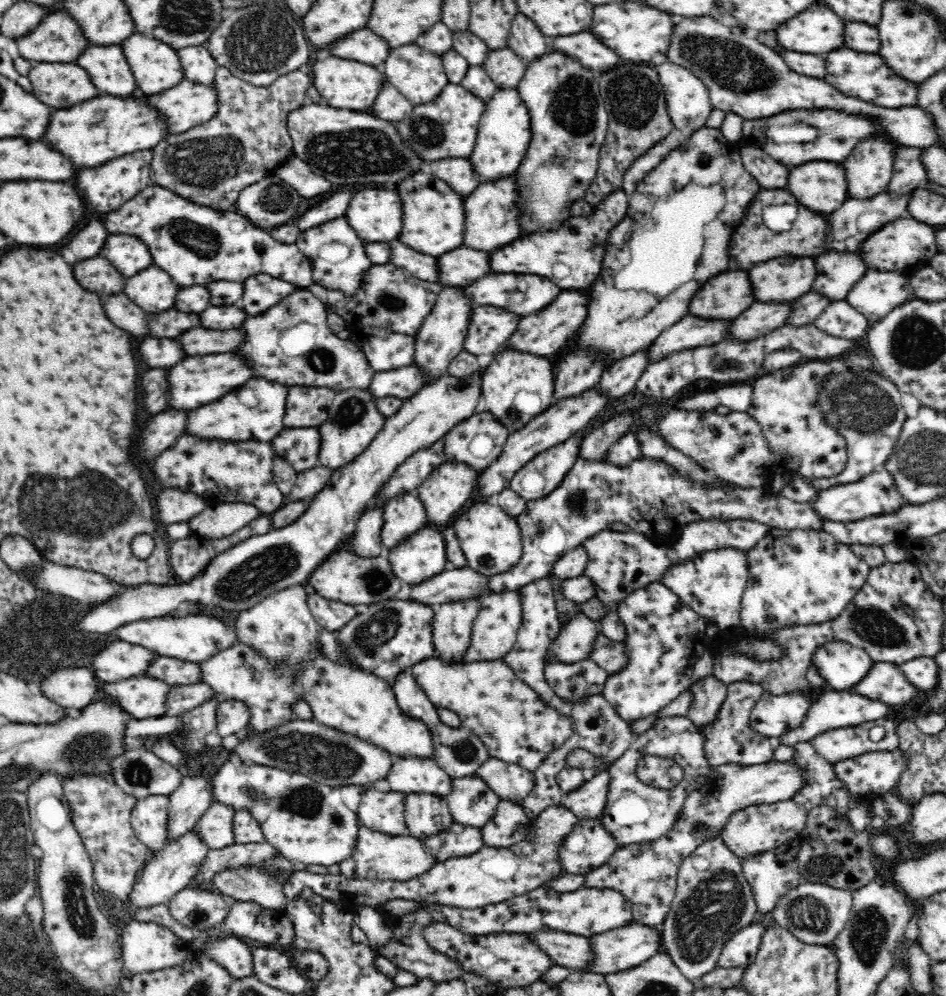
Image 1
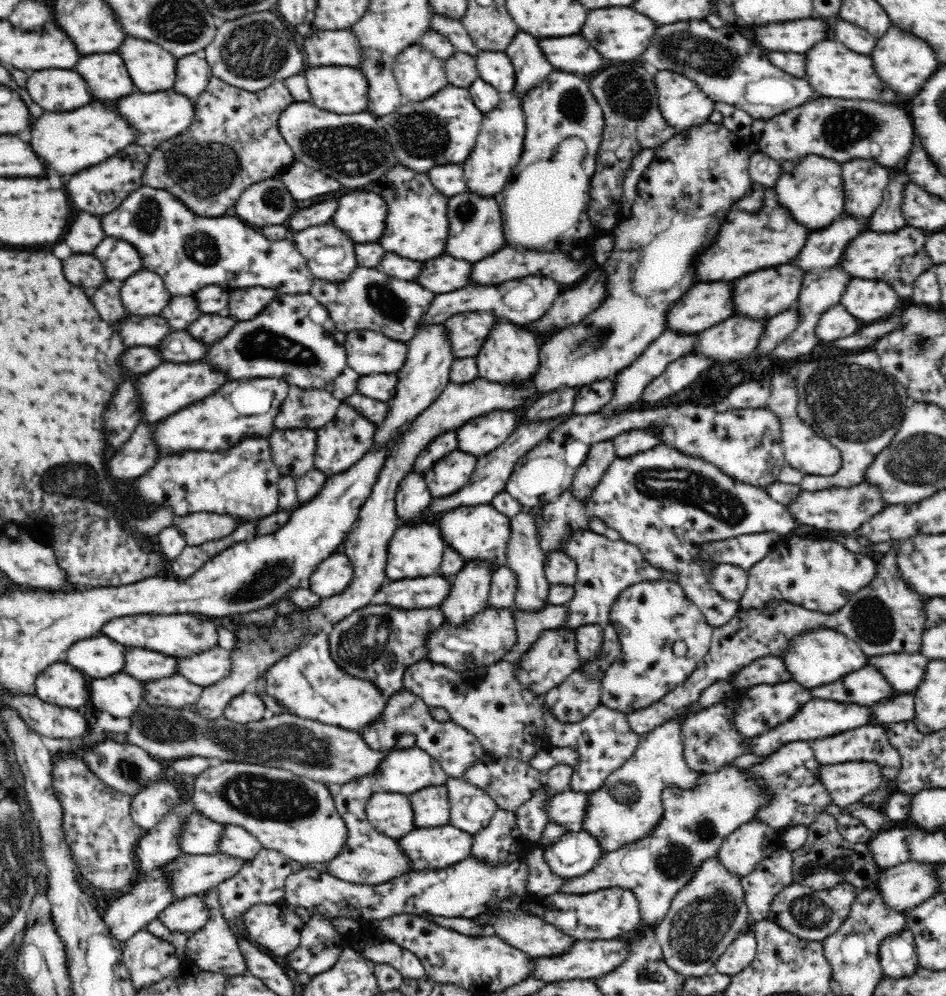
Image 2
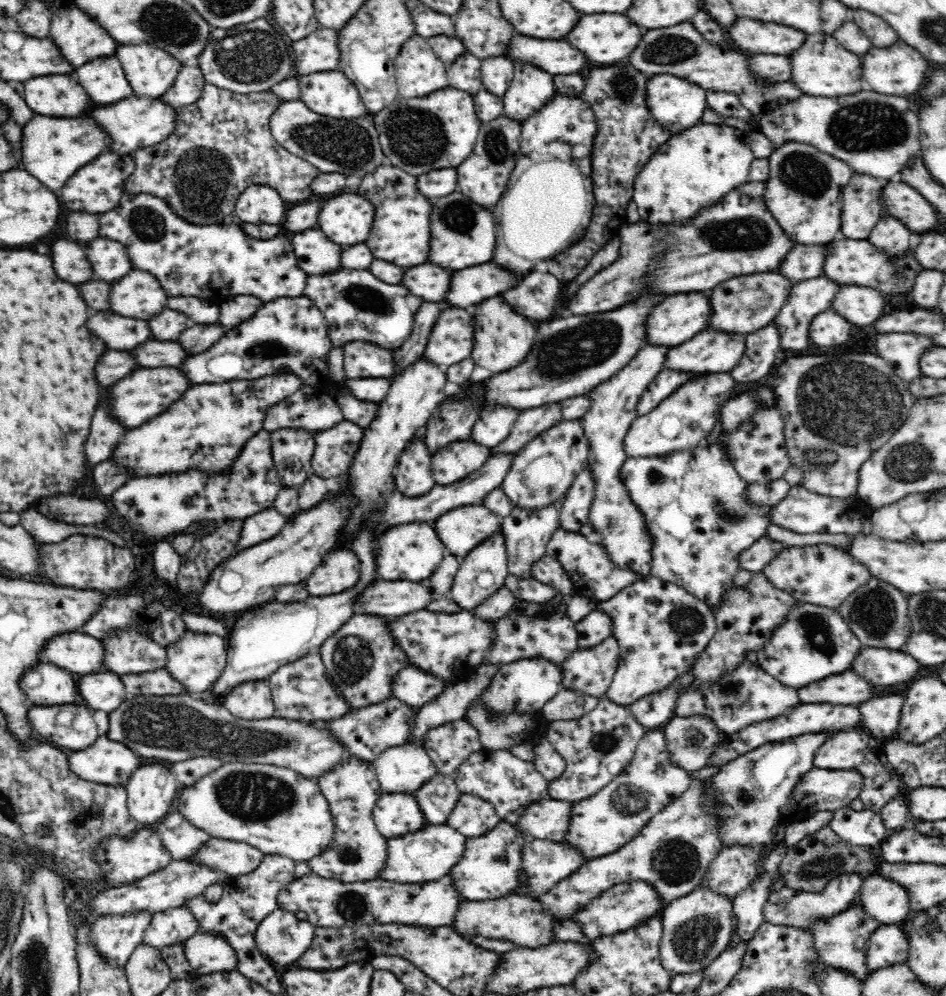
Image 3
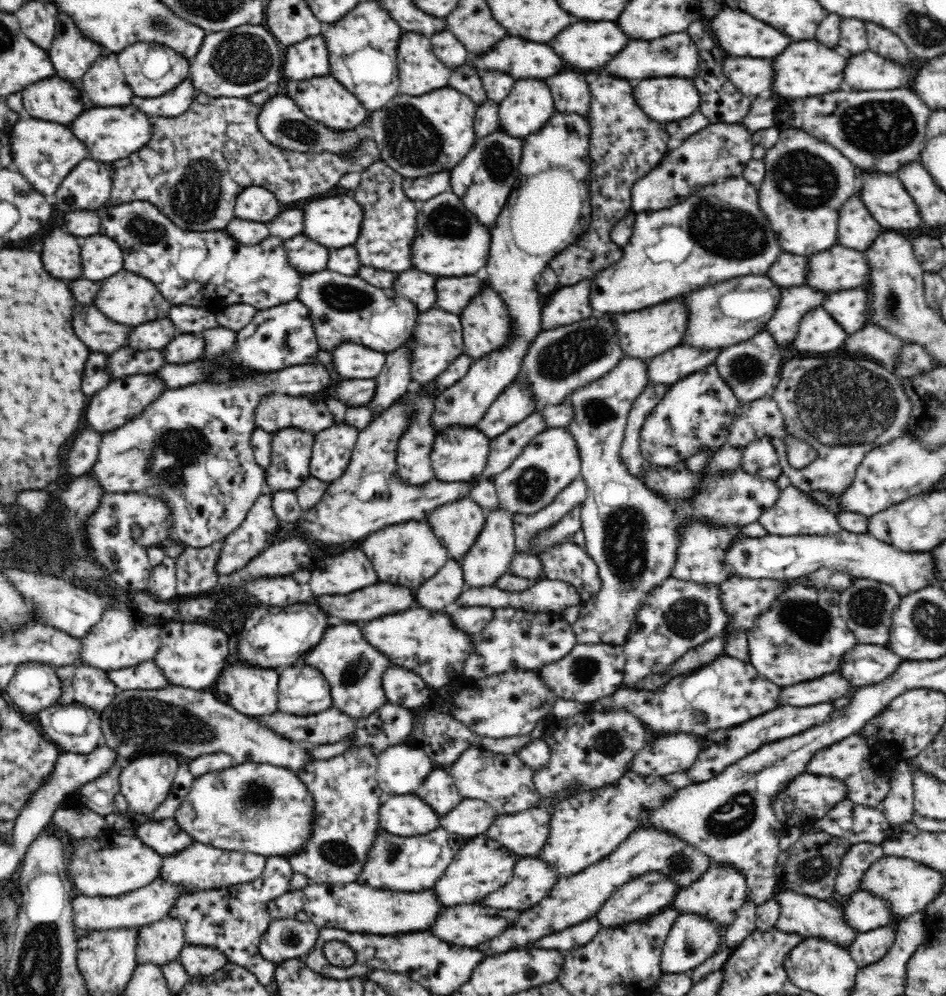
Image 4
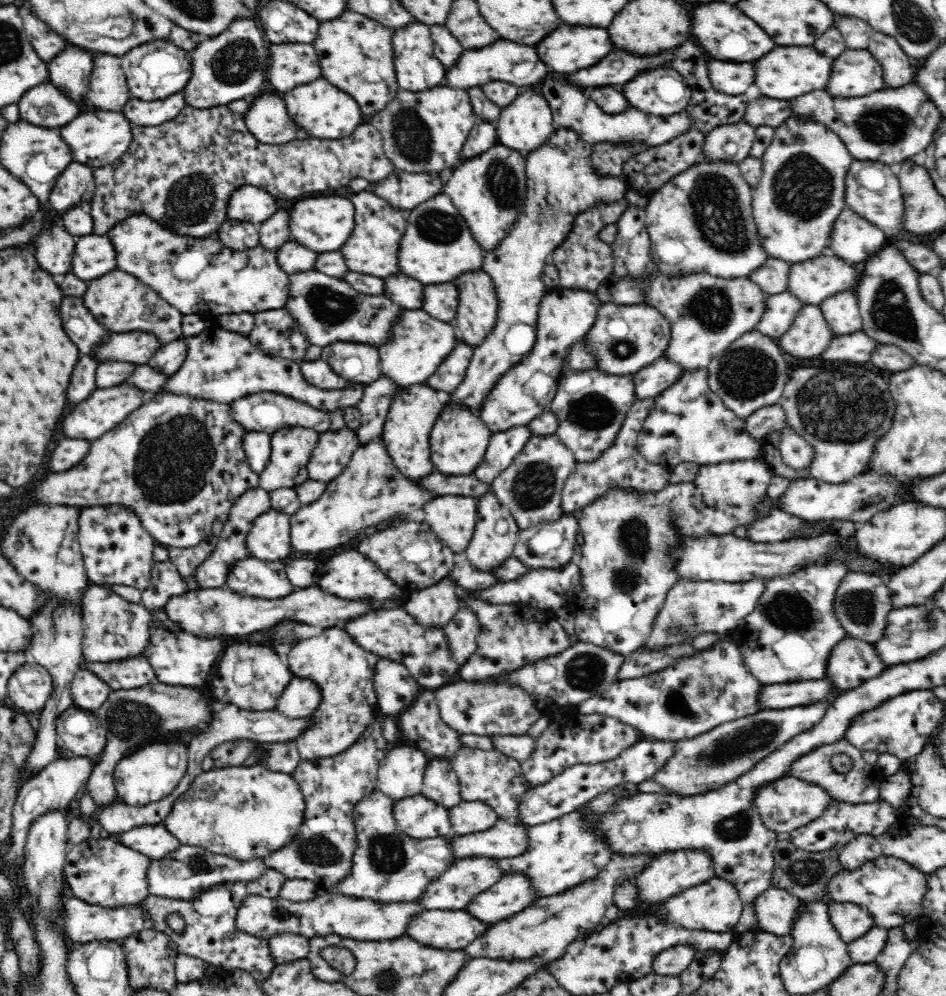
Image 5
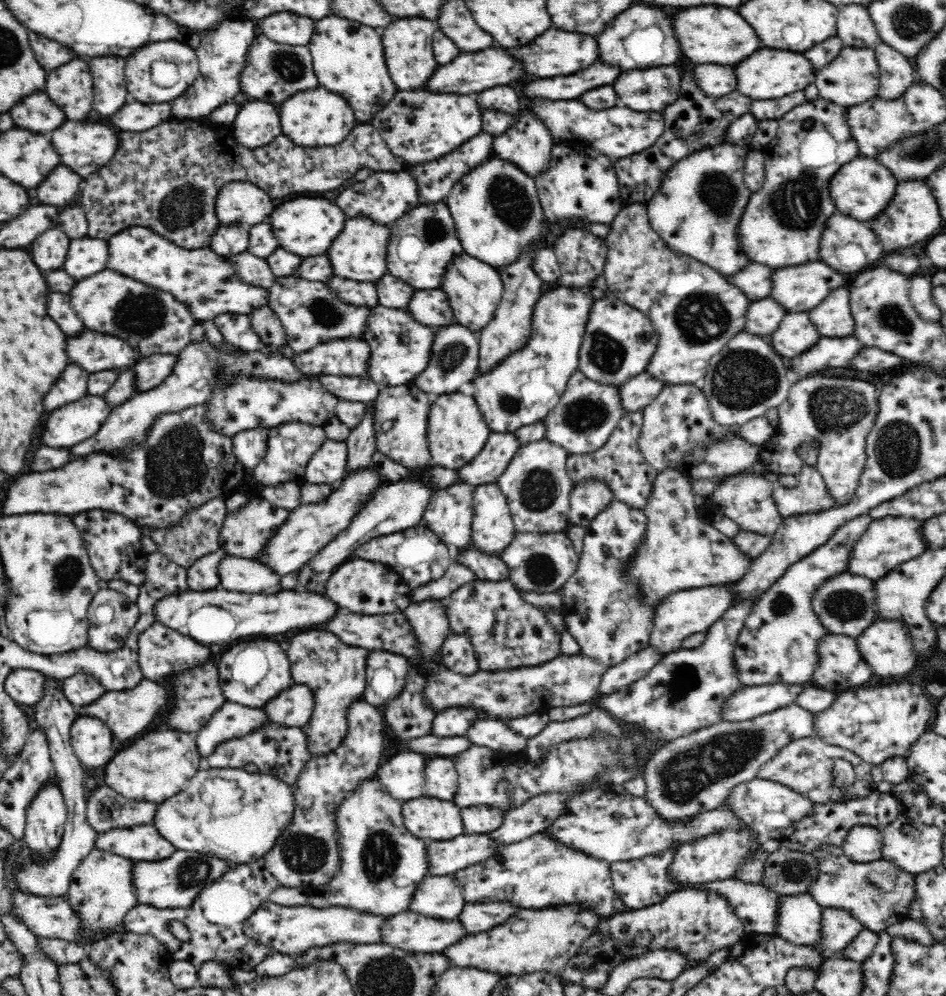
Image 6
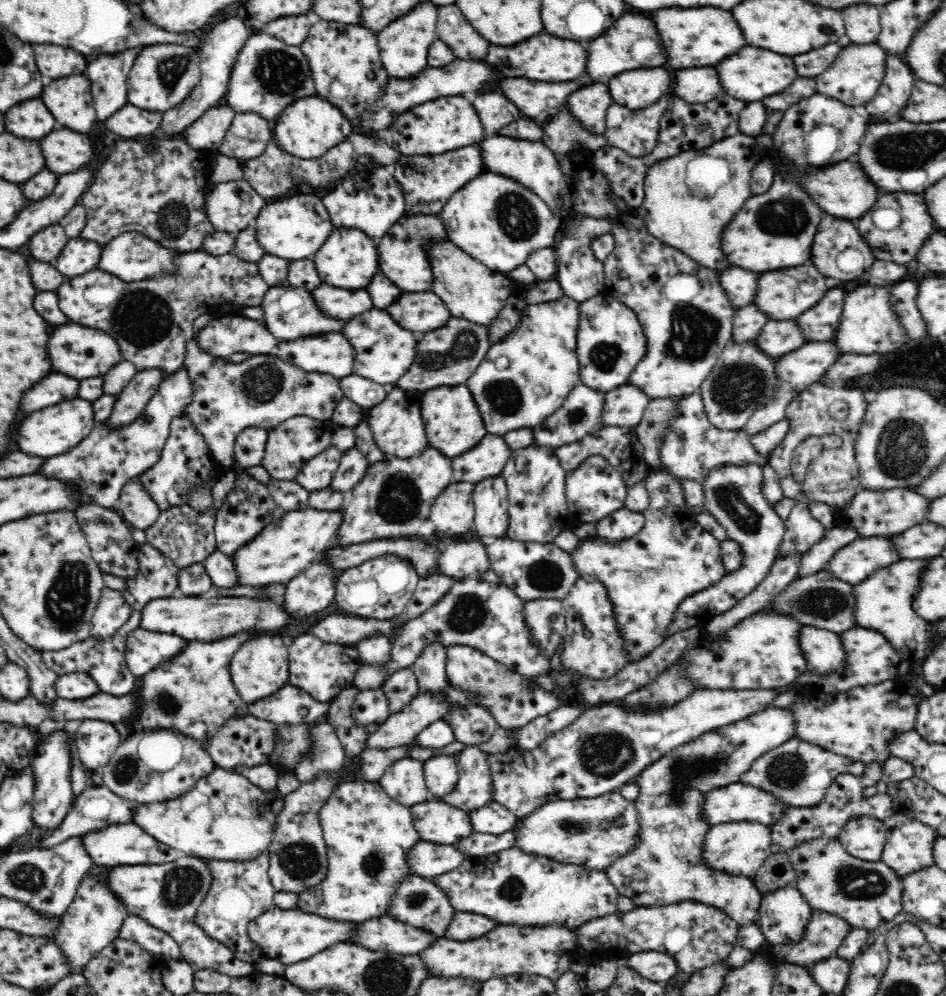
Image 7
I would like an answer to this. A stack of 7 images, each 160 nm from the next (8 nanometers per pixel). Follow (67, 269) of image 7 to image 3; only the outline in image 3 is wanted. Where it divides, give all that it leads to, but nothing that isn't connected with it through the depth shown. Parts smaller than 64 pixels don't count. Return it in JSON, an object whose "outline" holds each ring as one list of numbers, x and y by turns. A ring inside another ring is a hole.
{"outline":[[94,238,86,244,84,252,92,264,94,276,100,280,114,282,132,270,132,263,126,254,127,248,116,240]]}

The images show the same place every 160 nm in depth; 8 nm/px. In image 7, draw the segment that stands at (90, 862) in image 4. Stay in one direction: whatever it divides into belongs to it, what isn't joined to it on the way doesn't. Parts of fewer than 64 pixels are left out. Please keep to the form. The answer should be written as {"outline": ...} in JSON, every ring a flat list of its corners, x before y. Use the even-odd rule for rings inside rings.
{"outline":[[94,865,92,872,86,874,84,880,80,882,76,898,68,907,66,914,62,916,61,924,52,936,52,941,60,947,66,959,68,974,82,973,97,953,117,939,124,920,129,916,126,907,110,891,105,878,99,875,101,868]]}

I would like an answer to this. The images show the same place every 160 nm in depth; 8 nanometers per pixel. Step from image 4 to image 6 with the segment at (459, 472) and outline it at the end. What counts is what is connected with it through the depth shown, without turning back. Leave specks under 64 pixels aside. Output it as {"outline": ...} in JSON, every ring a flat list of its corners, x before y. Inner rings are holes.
{"outline":[[460,391,432,396,427,425,430,464,455,471,478,455,492,434,473,396]]}

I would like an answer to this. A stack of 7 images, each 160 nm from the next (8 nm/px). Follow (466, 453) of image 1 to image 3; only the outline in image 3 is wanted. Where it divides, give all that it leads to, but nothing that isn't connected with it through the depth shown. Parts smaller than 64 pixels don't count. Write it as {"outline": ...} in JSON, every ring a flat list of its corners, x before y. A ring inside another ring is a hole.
{"outline":[[486,405,480,418,473,424,472,440,488,449,496,447,508,436,520,411,504,405]]}

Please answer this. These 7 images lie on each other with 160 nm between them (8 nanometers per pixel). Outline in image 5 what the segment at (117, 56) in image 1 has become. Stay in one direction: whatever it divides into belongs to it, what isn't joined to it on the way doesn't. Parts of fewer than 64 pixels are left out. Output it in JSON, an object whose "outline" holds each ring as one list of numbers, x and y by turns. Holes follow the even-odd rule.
{"outline":[[102,54,94,60,88,100,96,108,121,112,122,107,132,97,120,66,123,66,122,60,118,56,110,56,110,54]]}

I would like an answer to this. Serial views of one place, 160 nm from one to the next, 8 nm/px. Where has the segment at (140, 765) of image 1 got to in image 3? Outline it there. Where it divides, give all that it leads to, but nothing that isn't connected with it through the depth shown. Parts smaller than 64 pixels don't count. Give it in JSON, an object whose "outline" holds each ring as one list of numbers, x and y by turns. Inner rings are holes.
{"outline":[[100,735,88,748,68,751,68,767,85,781,123,785,142,760,124,744]]}

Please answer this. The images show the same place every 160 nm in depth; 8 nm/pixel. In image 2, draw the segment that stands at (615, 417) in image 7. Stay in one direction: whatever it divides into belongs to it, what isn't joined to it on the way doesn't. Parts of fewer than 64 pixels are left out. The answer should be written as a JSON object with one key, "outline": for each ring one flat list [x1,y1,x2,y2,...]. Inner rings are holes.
{"outline":[[736,315,696,334,698,340,692,355,712,359,714,364,730,364,750,358,766,328,766,319,750,319]]}

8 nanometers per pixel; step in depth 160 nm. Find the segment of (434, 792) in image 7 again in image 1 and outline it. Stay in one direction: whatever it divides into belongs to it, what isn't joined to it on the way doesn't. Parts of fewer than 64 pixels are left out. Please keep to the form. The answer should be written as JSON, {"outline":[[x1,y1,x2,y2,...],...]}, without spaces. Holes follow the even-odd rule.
{"outline":[[435,794,405,795,404,814,408,830,413,837,419,839,444,832,453,823,446,799]]}

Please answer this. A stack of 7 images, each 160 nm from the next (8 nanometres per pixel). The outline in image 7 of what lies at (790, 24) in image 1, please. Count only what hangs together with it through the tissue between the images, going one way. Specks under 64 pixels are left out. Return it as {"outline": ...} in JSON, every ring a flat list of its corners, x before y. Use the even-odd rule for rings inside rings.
{"outline":[[664,8,650,16,656,22,658,36,664,44,666,64,672,68,694,68,694,66,714,66,720,60,736,54,746,46,744,34,740,34,738,24,720,8]]}

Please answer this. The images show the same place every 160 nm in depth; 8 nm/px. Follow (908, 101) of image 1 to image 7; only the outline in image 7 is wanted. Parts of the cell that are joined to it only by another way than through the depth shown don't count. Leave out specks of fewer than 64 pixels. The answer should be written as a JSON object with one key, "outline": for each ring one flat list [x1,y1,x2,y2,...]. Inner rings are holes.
{"outline":[[742,48,740,52,736,52,734,56,730,56,728,60,722,60,716,66,718,78,722,88,726,90,728,96,738,98,738,100,762,100,766,96,772,96,780,90,784,90,788,84,794,82,796,78,796,70,794,70,794,62,788,56,778,56,774,52,768,52,764,48]]}

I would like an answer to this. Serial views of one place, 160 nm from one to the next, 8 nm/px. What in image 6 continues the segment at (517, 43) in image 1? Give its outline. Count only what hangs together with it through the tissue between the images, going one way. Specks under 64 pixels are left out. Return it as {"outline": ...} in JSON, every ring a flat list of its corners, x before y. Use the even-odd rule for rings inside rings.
{"outline":[[528,111,518,112,517,123,504,134,494,137,492,142,493,156,514,163,521,172,535,180,540,174,544,174,551,165,551,150,556,144,551,132,546,129,544,123]]}

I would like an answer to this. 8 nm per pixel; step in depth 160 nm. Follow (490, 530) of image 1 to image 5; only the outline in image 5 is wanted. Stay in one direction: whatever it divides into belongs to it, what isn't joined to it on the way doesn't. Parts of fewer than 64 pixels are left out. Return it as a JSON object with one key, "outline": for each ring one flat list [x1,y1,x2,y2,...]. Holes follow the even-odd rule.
{"outline":[[435,496,426,502,424,521,455,553,469,545,477,522,477,499,472,496]]}

